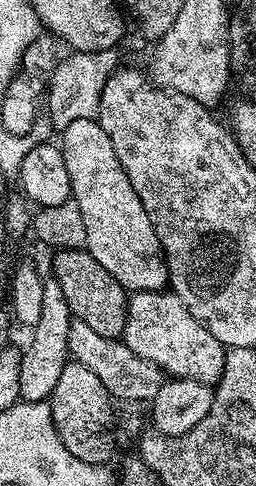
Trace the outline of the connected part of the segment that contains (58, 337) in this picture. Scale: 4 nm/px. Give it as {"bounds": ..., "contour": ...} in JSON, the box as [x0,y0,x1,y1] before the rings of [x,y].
{"bounds":[20,275,72,402],"contour":[[[52,275],[43,278],[43,302],[38,323],[33,325],[32,337],[28,347],[23,348],[20,363],[20,399],[26,402],[49,400],[52,391],[56,389],[57,380],[70,360],[68,347],[68,328],[72,318],[64,291],[59,280]]]}

